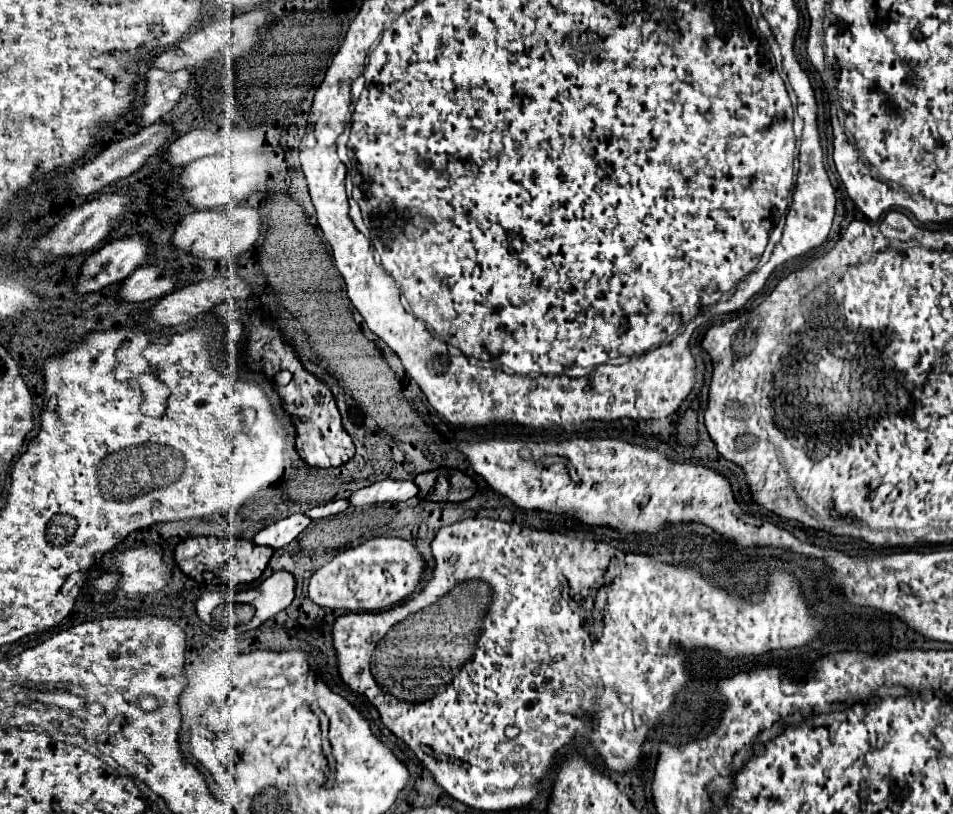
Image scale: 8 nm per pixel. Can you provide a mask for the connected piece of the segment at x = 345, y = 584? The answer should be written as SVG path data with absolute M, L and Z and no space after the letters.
M380 536L366 540L356 548L340 552L334 560L316 570L310 578L308 594L318 606L332 610L384 610L414 592L416 584L420 582L422 570L424 560L408 540Z

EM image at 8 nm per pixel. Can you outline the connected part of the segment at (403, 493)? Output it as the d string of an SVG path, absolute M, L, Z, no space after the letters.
M378 480L372 486L360 488L350 496L352 506L364 504L380 504L380 502L396 502L418 496L418 486L412 480Z

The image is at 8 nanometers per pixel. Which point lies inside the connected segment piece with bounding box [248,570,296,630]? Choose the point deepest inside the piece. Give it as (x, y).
(277, 592)

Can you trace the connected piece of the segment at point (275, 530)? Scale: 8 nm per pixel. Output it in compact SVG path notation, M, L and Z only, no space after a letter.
M292 514L288 518L282 518L266 528L262 528L256 536L254 542L260 546L270 546L270 548L282 548L290 544L312 520L304 514Z

